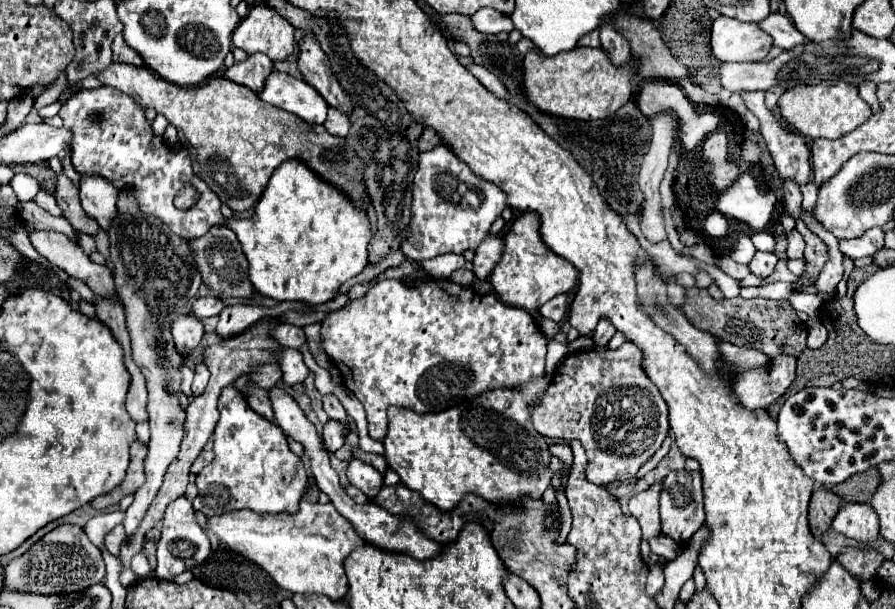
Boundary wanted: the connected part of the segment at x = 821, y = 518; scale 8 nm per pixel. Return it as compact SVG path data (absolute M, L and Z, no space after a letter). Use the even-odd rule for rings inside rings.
M818 487L812 493L810 507L808 507L808 519L810 519L808 525L810 525L810 531L816 539L820 539L830 529L830 523L836 517L842 503L844 501L838 495L834 495L832 491L828 491L824 487Z

